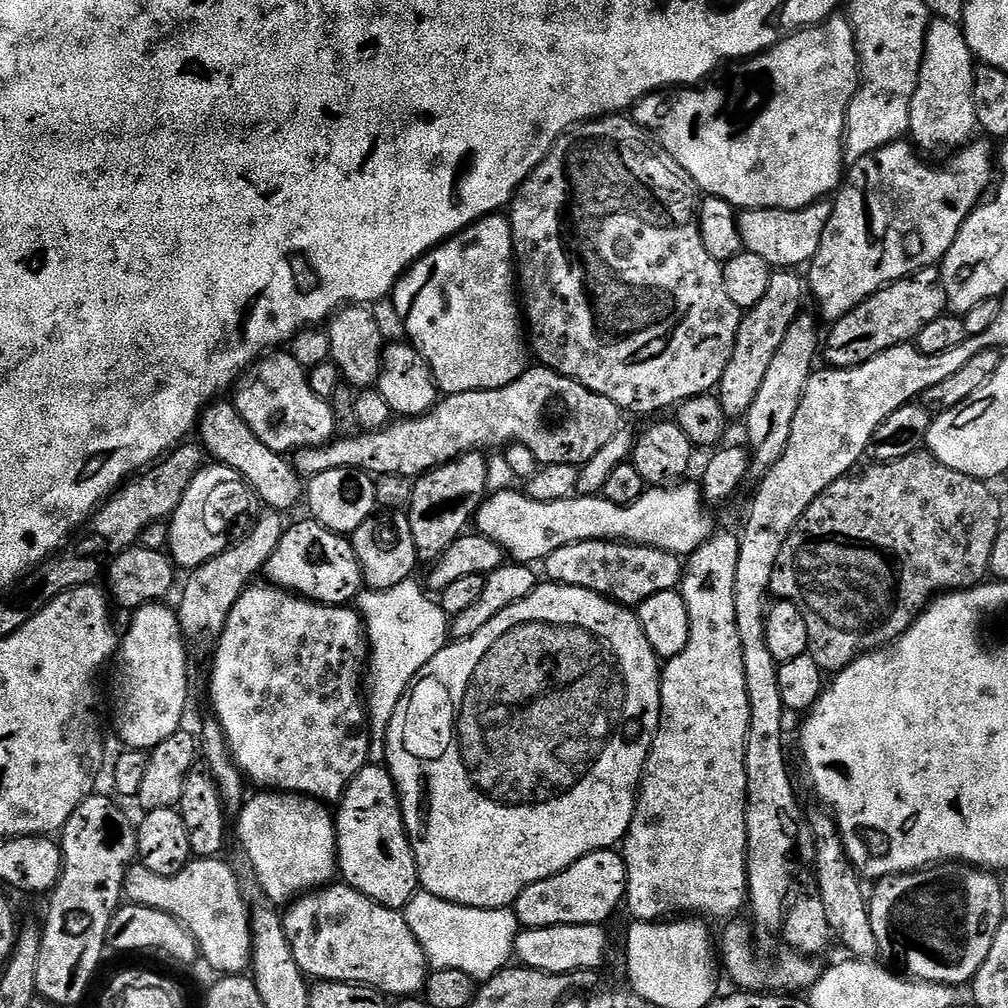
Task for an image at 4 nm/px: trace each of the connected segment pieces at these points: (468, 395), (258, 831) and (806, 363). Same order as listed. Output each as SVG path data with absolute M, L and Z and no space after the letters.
M543 366L535 367L536 368L529 367L518 379L501 388L482 390L481 392L454 392L445 395L443 398L437 399L436 404L425 416L396 418L393 419L391 424L386 425L386 427L377 432L361 431L357 436L333 438L320 448L299 448L291 457L290 463L301 478L311 478L322 474L326 470L338 470L339 468L358 468L361 472L369 473L376 478L386 475L402 475L415 478L417 476L423 476L425 472L431 472L433 468L437 468L440 464L448 464L451 460L456 460L468 452L475 452L477 449L485 450L484 448L496 448L492 450L500 450L509 444L521 444L523 448L530 450L530 454L534 454L534 458L541 465L575 464L579 466L585 464L587 460L594 458L594 454L598 454L598 449L621 428L622 420L620 420L620 416L622 417L622 409L614 402L610 402L610 398L602 398L602 394L594 394L590 390L586 390L586 386L582 386L577 380L571 380L562 374L551 372L549 368Z
M264 790L259 793L261 796L245 799L239 813L238 819L235 821L234 832L240 835L240 848L244 851L244 856L248 859L248 864L252 867L252 872L256 875L256 880L260 883L260 888L273 900L273 905L281 904L281 906L287 905L289 902L313 891L319 890L331 883L333 883L334 877L338 872L338 865L336 863L336 822L331 811L327 812L325 805L321 801L314 800L310 796L298 796L295 794L289 794L286 792L277 792L275 790Z
M804 314L793 321L780 340L774 358L770 358L770 370L766 370L766 378L762 378L762 386L758 386L758 394L743 421L744 428L748 431L746 448L750 453L750 472L753 477L766 475L774 462L782 458L786 442L790 440L790 426L794 426L794 414L798 414L798 402L802 402L806 382L814 371L812 359L815 356L817 359L818 336L816 340L814 324Z

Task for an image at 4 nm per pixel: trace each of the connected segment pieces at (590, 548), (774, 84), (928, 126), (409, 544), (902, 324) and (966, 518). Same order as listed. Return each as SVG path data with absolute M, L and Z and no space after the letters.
M587 540L562 546L542 561L542 568L551 583L578 586L625 606L639 606L654 594L671 592L682 579L681 557L657 548L615 540Z
M833 14L823 24L818 24L811 28L801 28L791 34L785 35L783 38L777 40L771 48L767 48L765 52L759 52L757 56L749 56L745 59L729 63L723 70L715 73L714 79L711 82L704 82L699 86L688 86L680 91L672 90L667 92L661 90L653 92L650 96L642 97L635 105L634 119L641 128L647 130L649 133L656 132L657 137L655 136L655 139L658 141L659 147L663 148L671 156L672 163L684 173L685 177L701 193L722 198L737 210L745 208L799 210L800 208L805 208L816 203L817 200L825 199L825 197L835 193L840 187L842 179L842 127L844 110L848 102L852 84L850 74L852 73L853 75L855 70L854 45L848 21L843 15Z
M933 19L924 38L924 57L914 77L914 87L908 97L907 131L912 131L911 143L917 149L960 146L969 139L968 127L974 116L968 112L970 101L970 53L964 45L963 33L948 20Z
M403 511L373 514L366 522L362 522L362 526L358 526L358 530L351 532L350 539L358 566L364 575L364 583L373 592L385 592L407 585L412 571L418 567L414 534L410 534L410 522Z
M909 278L897 280L895 284L875 292L873 296L868 296L857 306L853 312L847 312L844 317L835 321L828 332L828 337L822 340L822 360L829 369L833 368L853 368L878 354L882 354L888 348L893 348L899 344L906 344L915 341L918 330L926 322L934 322L939 316L946 312L946 293L939 283L932 280L920 280L924 278Z
M927 450L906 454L906 458L898 458L894 462L873 463L871 467L861 476L849 474L834 481L830 486L826 486L826 490L822 490L822 494L818 494L818 498L814 498L814 502L810 502L794 530L790 530L782 546L782 554L778 554L778 562L774 566L771 595L776 600L794 602L794 606L802 610L802 618L806 618L808 631L807 655L814 658L814 662L825 674L840 672L867 652L875 652L878 648L893 644L937 596L946 592L960 592L963 588L974 588L977 584L985 583L989 575L990 550L994 548L994 538L998 538L1002 530L1000 504L996 501L995 494L988 489L991 487L985 481L942 466L942 462L935 460Z

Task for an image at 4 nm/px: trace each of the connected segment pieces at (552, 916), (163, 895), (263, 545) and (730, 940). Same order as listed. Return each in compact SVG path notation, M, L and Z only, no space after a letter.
M605 850L586 854L566 870L554 874L545 880L526 886L514 905L516 919L524 928L549 928L550 926L578 926L579 924L603 925L616 912L616 907L623 905L628 891L628 875L624 857L619 851Z
M196 858L173 876L154 874L138 862L124 869L124 896L131 903L162 910L196 939L202 960L216 974L244 974L252 962L250 907L240 893L240 880L224 858Z
M261 511L246 535L239 537L222 554L187 573L188 581L184 584L184 593L180 596L180 608L178 607L180 630L184 633L185 641L215 645L224 633L226 618L230 618L234 602L238 602L241 594L263 573L266 562L270 562L270 554L278 550L278 542L282 542L286 527L284 520L281 513Z
M736 918L725 923L723 928L724 933L718 936L718 956L722 961L723 971L724 968L728 971L728 976L736 983L737 989L750 992L779 990L784 994L800 994L805 990L811 990L818 982L822 971L822 964L819 964L821 962L819 959L802 956L788 950L785 951L785 956L777 958L776 964L763 964L756 957L755 946L757 947L757 945L754 943L754 929L751 923L744 921L743 924L740 918Z

